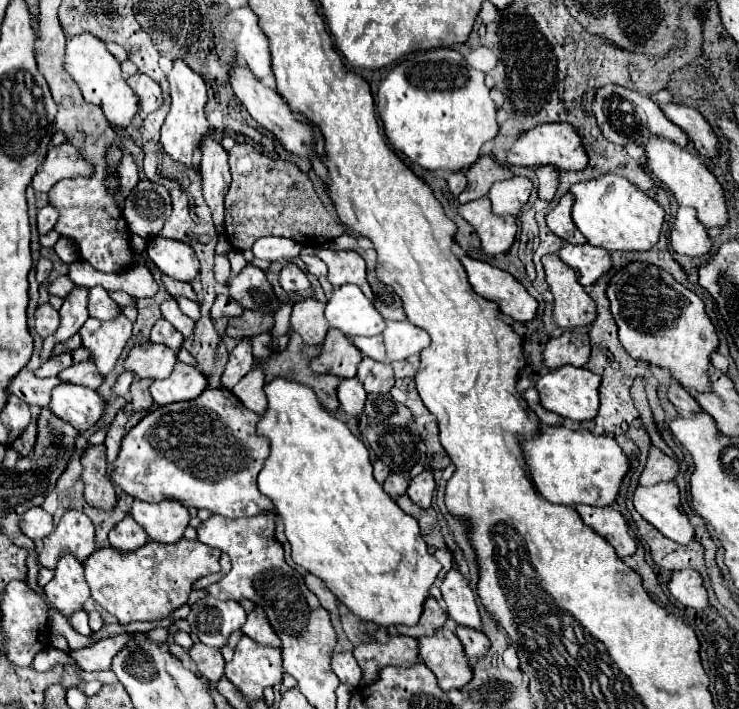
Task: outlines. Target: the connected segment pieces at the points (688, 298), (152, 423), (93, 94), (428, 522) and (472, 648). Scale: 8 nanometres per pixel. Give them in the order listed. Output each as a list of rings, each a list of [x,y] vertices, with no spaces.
[[[643,261],[621,267],[607,285],[613,319],[619,327],[619,341],[625,351],[641,361],[667,367],[671,377],[685,389],[709,391],[709,355],[719,339],[705,313],[703,301],[677,283],[667,271]]]
[[[207,387],[197,399],[157,407],[147,417],[143,417],[125,435],[119,457],[113,463],[111,479],[135,499],[159,503],[165,497],[179,501],[185,507],[209,509],[213,515],[223,515],[227,519],[253,517],[267,509],[275,511],[271,499],[267,499],[257,489],[257,475],[263,467],[265,457],[269,455],[269,441],[255,433],[257,421],[259,415],[245,409],[229,389]]]
[[[81,33],[81,35],[67,39],[63,67],[71,75],[71,79],[77,83],[77,87],[81,89],[83,99],[87,103],[99,105],[105,117],[109,119],[109,123],[115,123],[121,129],[129,125],[133,115],[139,111],[137,99],[135,99],[137,95],[127,87],[119,69],[119,61],[105,49],[105,43],[101,39],[97,39],[91,33]]]
[[[401,495],[399,499],[395,499],[395,503],[405,511],[409,513],[411,517],[415,517],[419,521],[419,527],[421,527],[421,533],[423,533],[423,539],[427,545],[435,547],[435,549],[441,549],[445,547],[445,541],[443,541],[443,533],[441,533],[441,525],[437,521],[437,513],[435,509],[419,509],[411,503],[411,499],[407,495]]]
[[[457,627],[455,629],[455,635],[459,637],[463,649],[465,649],[465,655],[469,659],[469,665],[473,667],[475,661],[483,659],[489,651],[489,639],[481,633],[481,631],[475,631],[475,629],[469,629],[469,627]]]

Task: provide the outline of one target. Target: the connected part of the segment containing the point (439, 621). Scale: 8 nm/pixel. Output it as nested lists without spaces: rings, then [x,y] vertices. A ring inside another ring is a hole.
[[[427,597],[425,605],[423,605],[423,615],[419,619],[417,625],[397,625],[397,633],[401,635],[407,635],[407,637],[413,637],[413,639],[421,639],[425,635],[431,635],[437,627],[443,627],[447,621],[447,615],[443,613],[443,609],[439,607],[439,603],[433,599],[433,597]]]

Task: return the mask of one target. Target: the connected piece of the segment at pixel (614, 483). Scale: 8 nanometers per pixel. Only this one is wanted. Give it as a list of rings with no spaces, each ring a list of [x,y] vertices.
[[[565,425],[539,429],[531,439],[521,439],[525,465],[537,491],[551,503],[559,505],[595,505],[607,507],[615,501],[621,479],[629,469],[621,447],[603,435],[593,435],[589,429],[569,429]]]

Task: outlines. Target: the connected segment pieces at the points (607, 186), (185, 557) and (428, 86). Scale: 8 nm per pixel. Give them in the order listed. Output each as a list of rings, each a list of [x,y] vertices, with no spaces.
[[[607,173],[597,179],[575,183],[569,191],[575,197],[573,221],[587,237],[589,245],[603,247],[607,251],[647,251],[659,241],[659,231],[665,217],[663,207],[645,191],[633,187],[627,179]]]
[[[179,539],[173,545],[163,545],[149,541],[133,553],[119,553],[107,549],[97,549],[83,563],[85,579],[91,589],[95,603],[105,605],[105,609],[127,625],[133,621],[155,621],[167,617],[173,609],[185,605],[191,585],[209,573],[219,571],[219,549],[203,545],[199,541]]]
[[[453,49],[421,51],[395,65],[377,91],[377,111],[391,145],[397,151],[405,153],[413,163],[429,171],[459,171],[471,167],[479,159],[483,143],[491,141],[499,131],[499,125],[495,121],[497,109],[489,97],[485,75],[481,71],[469,69],[463,57]]]

